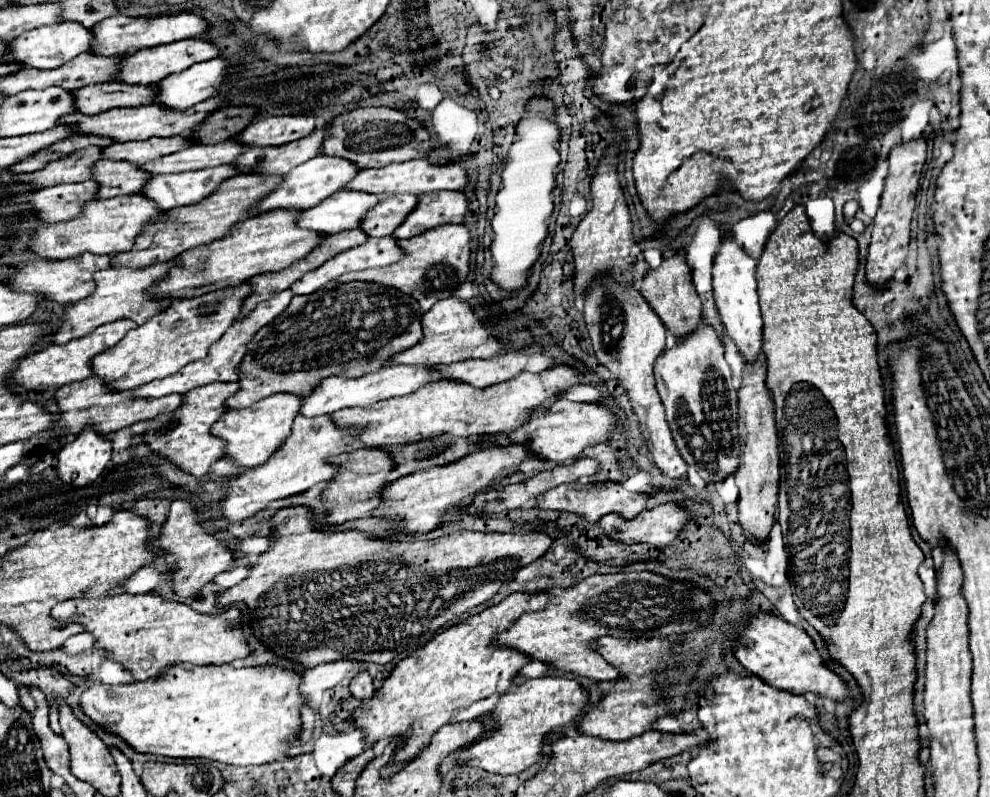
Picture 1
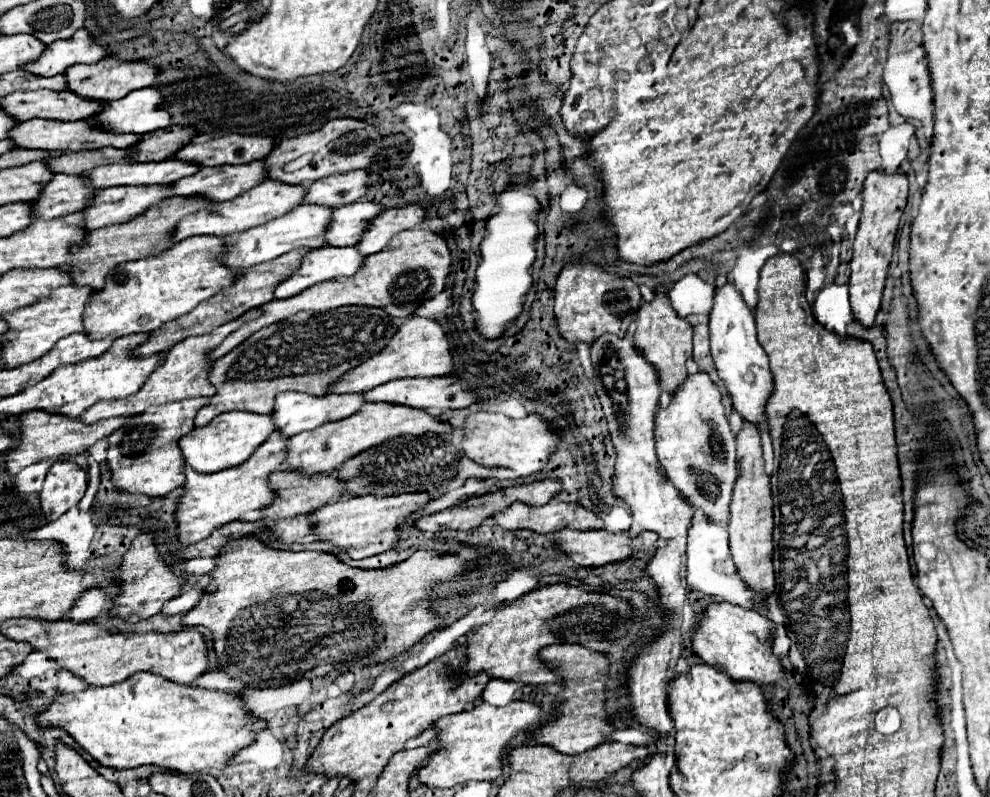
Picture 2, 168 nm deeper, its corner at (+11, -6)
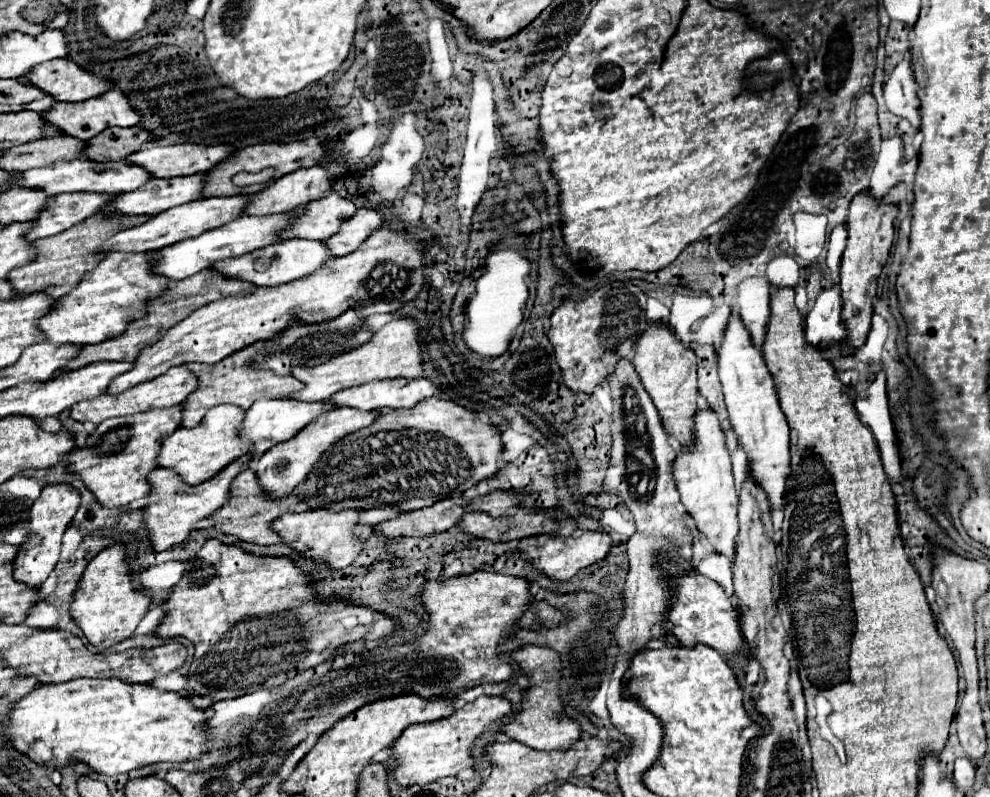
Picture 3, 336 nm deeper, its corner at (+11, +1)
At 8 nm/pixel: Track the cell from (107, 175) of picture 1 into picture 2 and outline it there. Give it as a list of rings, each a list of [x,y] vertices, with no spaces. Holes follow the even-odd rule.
[[[55,174],[41,196],[35,200],[35,218],[51,220],[79,212],[93,202],[95,192],[97,190],[93,188],[93,184],[89,184],[89,180],[85,180],[83,174]]]

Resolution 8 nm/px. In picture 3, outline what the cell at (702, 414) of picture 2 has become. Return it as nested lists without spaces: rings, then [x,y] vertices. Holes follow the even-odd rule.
[[[713,409],[697,411],[695,415],[695,445],[683,449],[673,463],[673,477],[677,481],[677,491],[687,513],[695,519],[697,531],[703,533],[717,553],[725,555],[731,563],[735,557],[735,537],[739,531],[737,523],[737,489],[733,483],[731,459],[725,447],[725,435],[719,427],[717,413]]]

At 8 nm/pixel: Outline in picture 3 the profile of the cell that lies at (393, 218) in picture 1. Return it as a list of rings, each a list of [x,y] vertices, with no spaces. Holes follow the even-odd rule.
[[[329,193],[317,201],[305,205],[305,213],[281,233],[281,239],[317,239],[323,241],[339,231],[339,227],[355,213],[355,205],[349,199]]]

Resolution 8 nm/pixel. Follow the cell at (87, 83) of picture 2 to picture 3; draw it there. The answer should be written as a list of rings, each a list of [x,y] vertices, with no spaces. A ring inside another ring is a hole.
[[[53,59],[35,65],[23,75],[23,83],[31,83],[43,93],[49,93],[55,101],[85,101],[115,87],[111,81],[83,71],[71,59]]]

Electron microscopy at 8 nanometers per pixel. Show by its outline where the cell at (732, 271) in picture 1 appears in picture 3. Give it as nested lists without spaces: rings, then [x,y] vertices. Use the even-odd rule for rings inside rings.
[[[735,315],[729,319],[729,325],[725,329],[723,345],[717,353],[717,363],[719,363],[719,379],[723,385],[725,405],[729,411],[729,421],[739,437],[739,445],[747,455],[751,477],[767,493],[771,509],[785,509],[785,501],[783,501],[785,481],[791,473],[789,425],[779,407],[777,393],[773,387],[773,377],[769,375],[769,369],[759,349],[753,347],[745,325]]]

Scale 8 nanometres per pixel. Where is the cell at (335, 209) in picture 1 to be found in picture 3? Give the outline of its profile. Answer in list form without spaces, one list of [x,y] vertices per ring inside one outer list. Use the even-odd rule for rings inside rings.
[[[295,209],[295,211],[279,213],[279,215],[265,215],[265,217],[241,215],[241,217],[237,217],[237,221],[231,221],[229,225],[221,225],[221,229],[211,229],[209,233],[201,233],[197,237],[177,241],[177,245],[159,249],[157,257],[151,259],[153,271],[167,277],[167,279],[185,279],[185,277],[191,277],[191,275],[207,269],[207,267],[211,267],[215,261],[239,257],[239,255],[251,253],[255,249],[261,249],[261,247],[265,247],[269,243],[279,241],[277,233],[281,229],[285,229],[301,213],[301,209]]]

